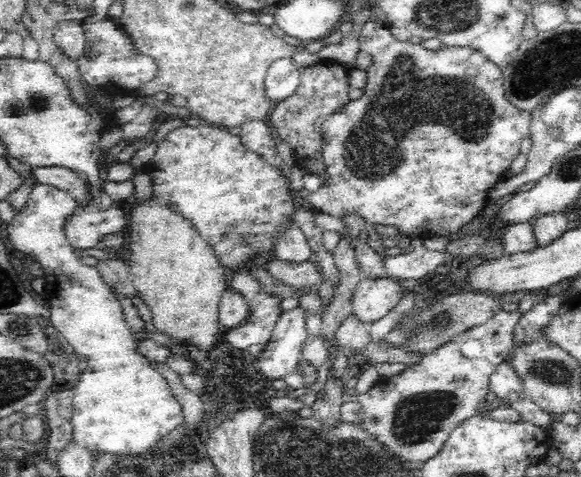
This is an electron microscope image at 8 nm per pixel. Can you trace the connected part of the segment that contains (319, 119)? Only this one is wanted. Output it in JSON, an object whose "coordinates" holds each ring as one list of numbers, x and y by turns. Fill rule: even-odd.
{"coordinates":[[326,58,308,67,300,67,299,86,296,91,288,99,280,101,269,114,268,124,277,140,290,145,294,154,294,164,307,173,320,177,322,184,330,179,322,151,322,143,324,143,322,127,328,117,333,116,338,109,346,107,352,101,349,70,345,65]]}

